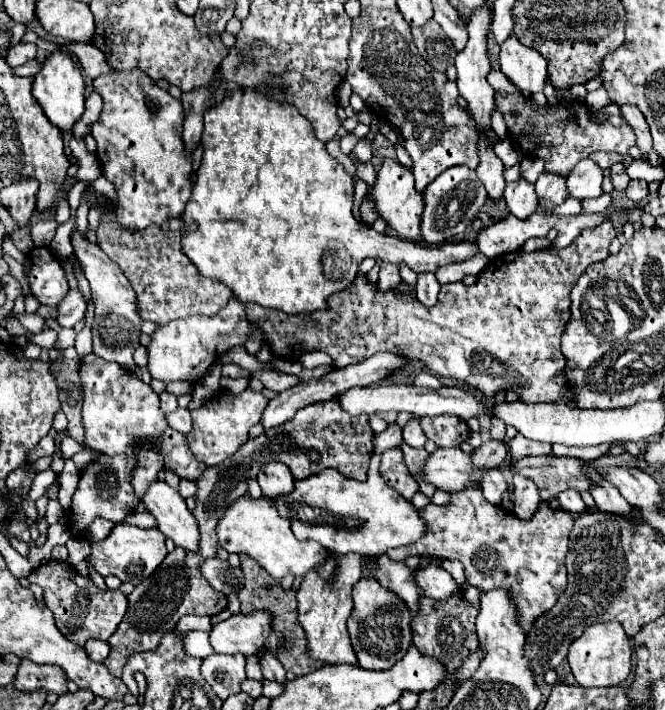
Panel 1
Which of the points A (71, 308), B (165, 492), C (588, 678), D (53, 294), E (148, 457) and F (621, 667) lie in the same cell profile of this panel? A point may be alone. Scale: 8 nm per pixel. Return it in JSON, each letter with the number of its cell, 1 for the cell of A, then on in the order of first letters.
{"A":1,"B":2,"C":3,"D":4,"E":5,"F":3}

